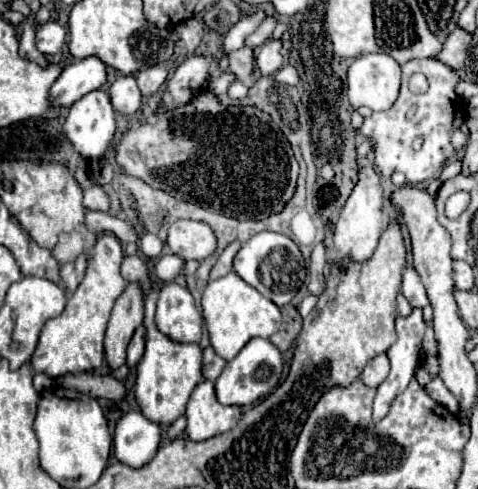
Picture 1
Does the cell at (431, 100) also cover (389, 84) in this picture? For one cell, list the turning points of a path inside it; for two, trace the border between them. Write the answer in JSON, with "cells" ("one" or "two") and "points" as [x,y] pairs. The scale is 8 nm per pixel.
{"cells":"two","points":[[372,111],[389,110],[389,108],[392,108],[393,104],[395,104],[396,99],[399,97],[400,94],[400,87],[402,82],[402,65]]}

